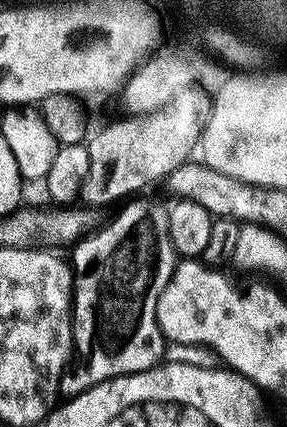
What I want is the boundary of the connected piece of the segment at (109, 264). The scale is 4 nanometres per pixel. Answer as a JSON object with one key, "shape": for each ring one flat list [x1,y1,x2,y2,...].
{"shape":[[135,200,132,204,121,209,119,216,113,217,103,229,101,228,84,235,74,245,74,248,76,247,75,253,69,256,70,263,73,265,73,363,59,380,59,394,63,398,76,396,84,392,86,388,92,388,101,382,112,380,118,376,132,376,135,372,143,372,146,368,155,367,164,359,163,347,165,347,165,341,163,331,159,329,159,323,155,318,155,306,161,290,174,274,177,263,176,254,167,238,167,217,162,211,158,212,153,205,146,204,143,200]]}

